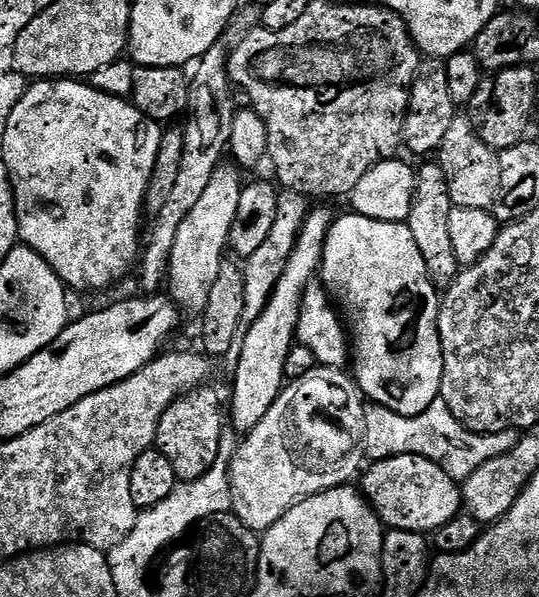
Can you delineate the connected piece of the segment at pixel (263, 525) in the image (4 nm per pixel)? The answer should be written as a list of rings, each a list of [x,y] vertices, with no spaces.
[[[318,366],[309,375],[286,383],[271,410],[263,414],[261,421],[250,432],[244,433],[242,440],[245,441],[238,446],[233,460],[231,456],[228,461],[233,515],[243,522],[243,526],[263,534],[299,501],[348,485],[352,481],[349,479],[362,471],[361,460],[366,459],[363,447],[366,411],[366,397],[348,371]]]

